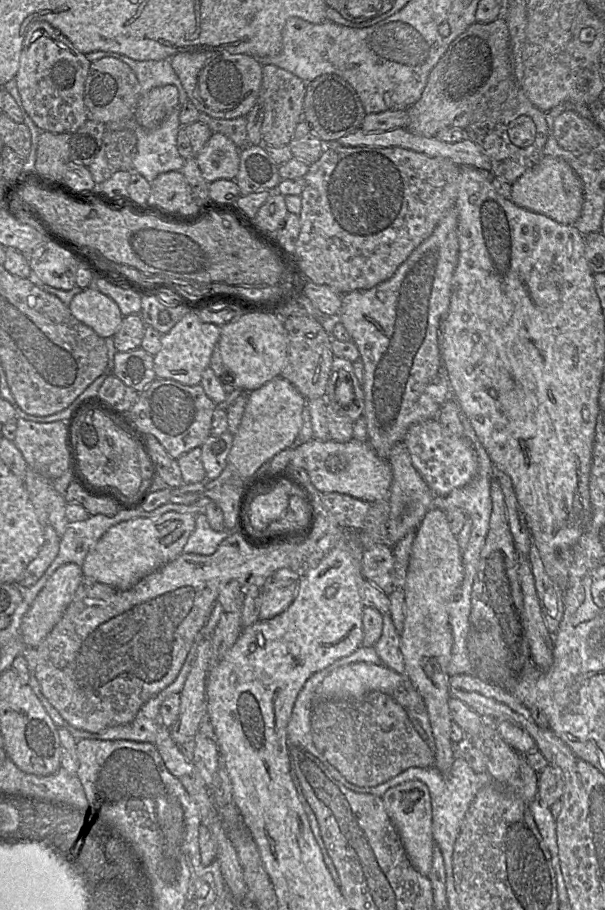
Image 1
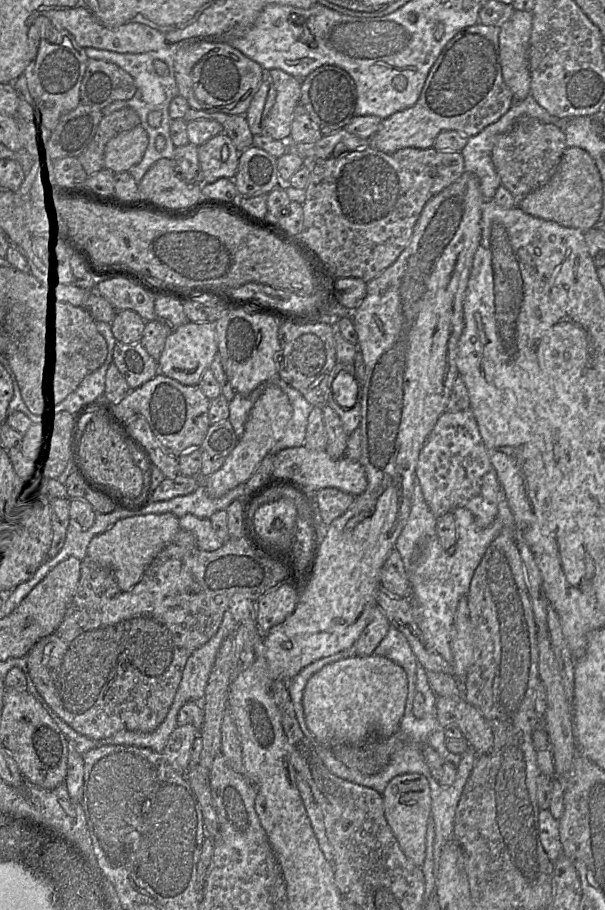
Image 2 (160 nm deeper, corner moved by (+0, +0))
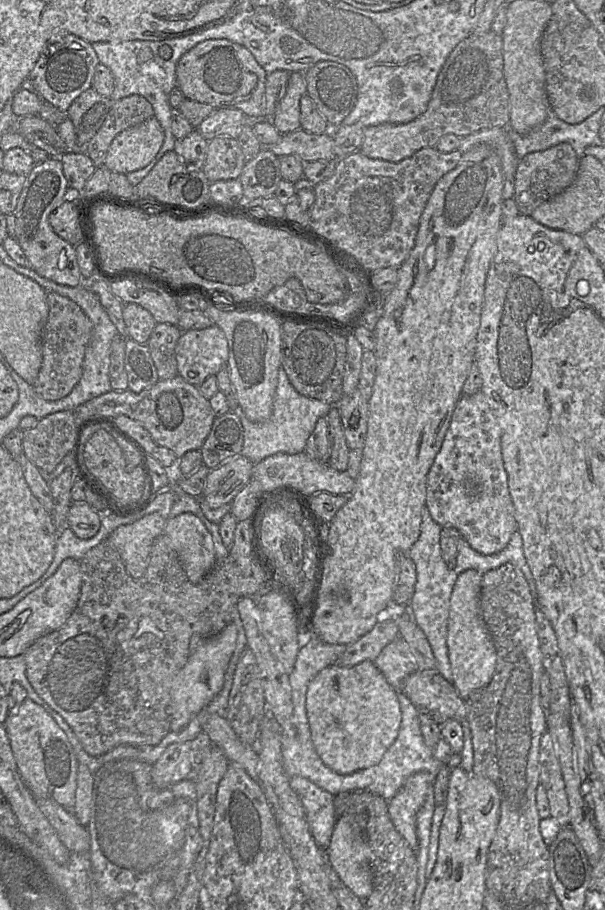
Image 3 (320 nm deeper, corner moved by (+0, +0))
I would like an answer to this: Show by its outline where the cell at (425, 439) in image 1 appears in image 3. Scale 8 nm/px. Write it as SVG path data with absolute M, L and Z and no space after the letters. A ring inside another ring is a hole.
M481 391L472 395L461 396L453 411L451 422L445 434L441 448L437 453L427 476L426 507L428 508L433 520L441 527L453 527L457 529L461 537L463 537L474 550L483 555L492 555L502 551L509 543L512 534L517 530L515 510L508 490L508 475L504 468L502 458L501 435L502 431L497 419L493 414L485 395Z

